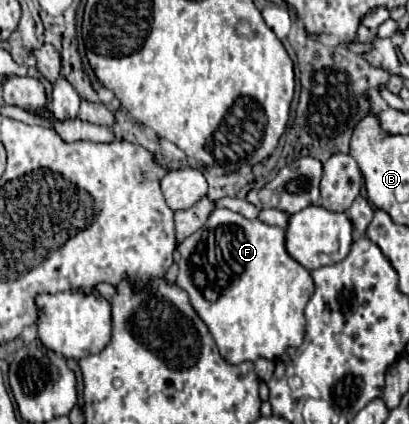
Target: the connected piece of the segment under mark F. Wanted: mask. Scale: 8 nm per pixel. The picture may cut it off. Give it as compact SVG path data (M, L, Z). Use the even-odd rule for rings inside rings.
M217 208L203 228L179 242L177 250L181 254L177 284L189 294L191 306L207 324L227 364L241 364L245 360L255 362L257 358L275 360L289 346L301 346L305 336L303 310L315 286L309 270L305 270L287 254L285 230L277 226L267 226L261 220L247 220L227 208Z

